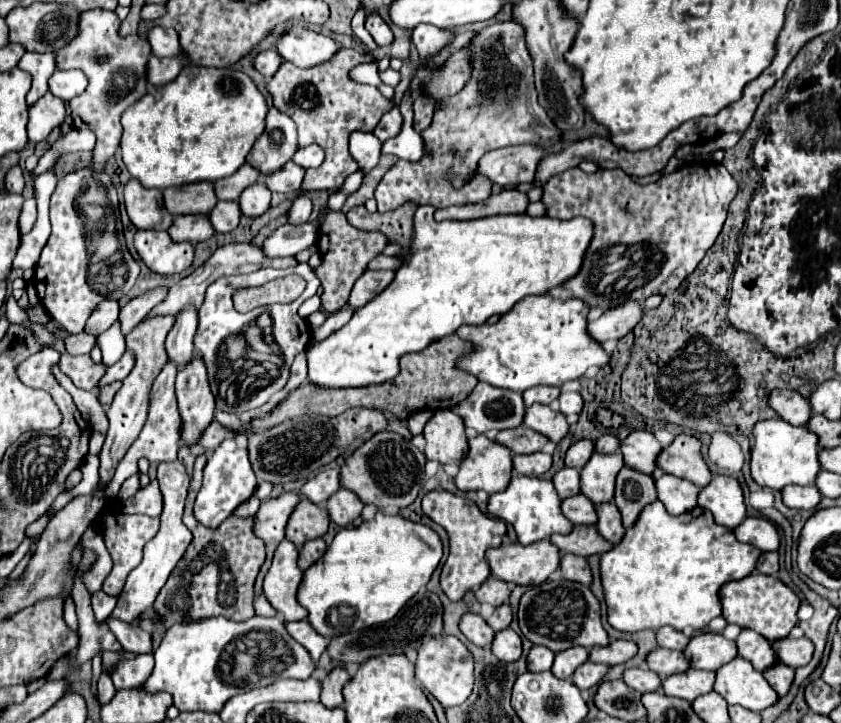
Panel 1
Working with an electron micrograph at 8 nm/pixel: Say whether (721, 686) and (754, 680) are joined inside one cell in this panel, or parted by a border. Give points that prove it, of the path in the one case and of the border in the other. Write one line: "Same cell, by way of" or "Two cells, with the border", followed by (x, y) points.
Same cell, by way of (723, 677)

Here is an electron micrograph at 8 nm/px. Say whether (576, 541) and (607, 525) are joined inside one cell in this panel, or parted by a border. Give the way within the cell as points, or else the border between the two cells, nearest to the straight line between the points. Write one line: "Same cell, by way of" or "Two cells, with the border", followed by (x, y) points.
Two cells, with the border (595, 525), (596, 529), (598, 530), (598, 533), (600, 533), (600, 535), (602, 535), (602, 537), (604, 537), (606, 541), (612, 543), (613, 546)

